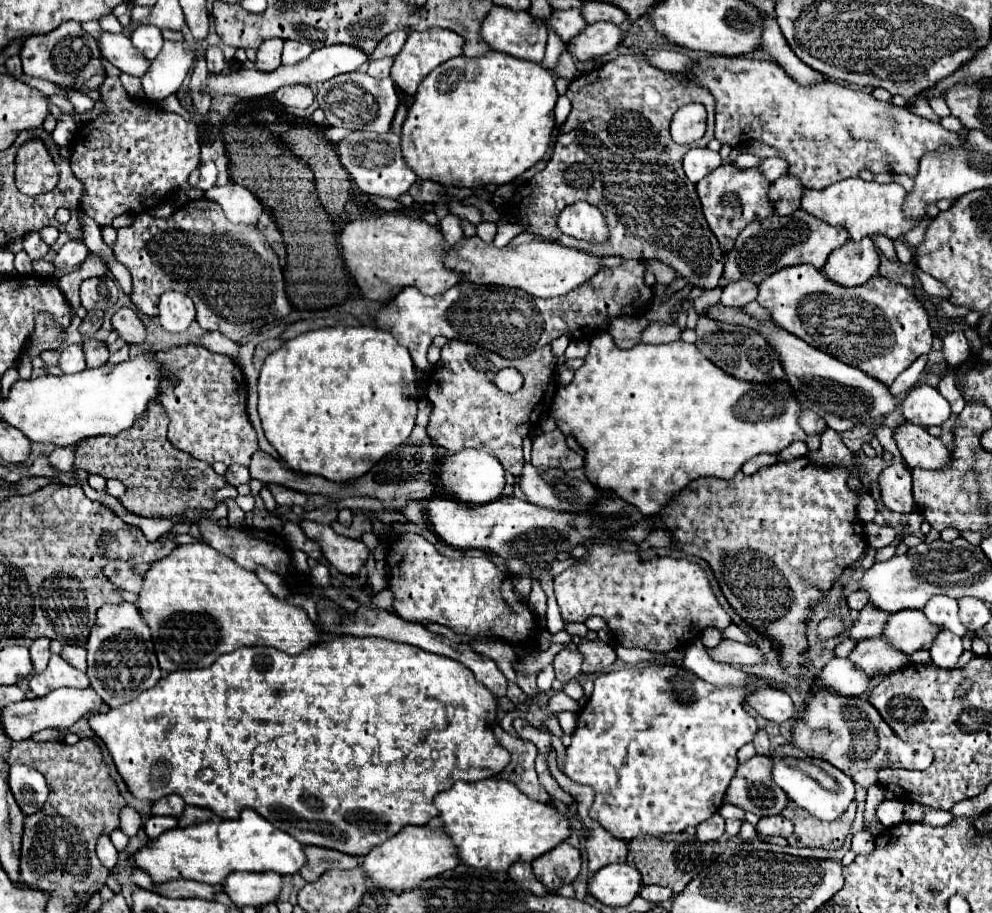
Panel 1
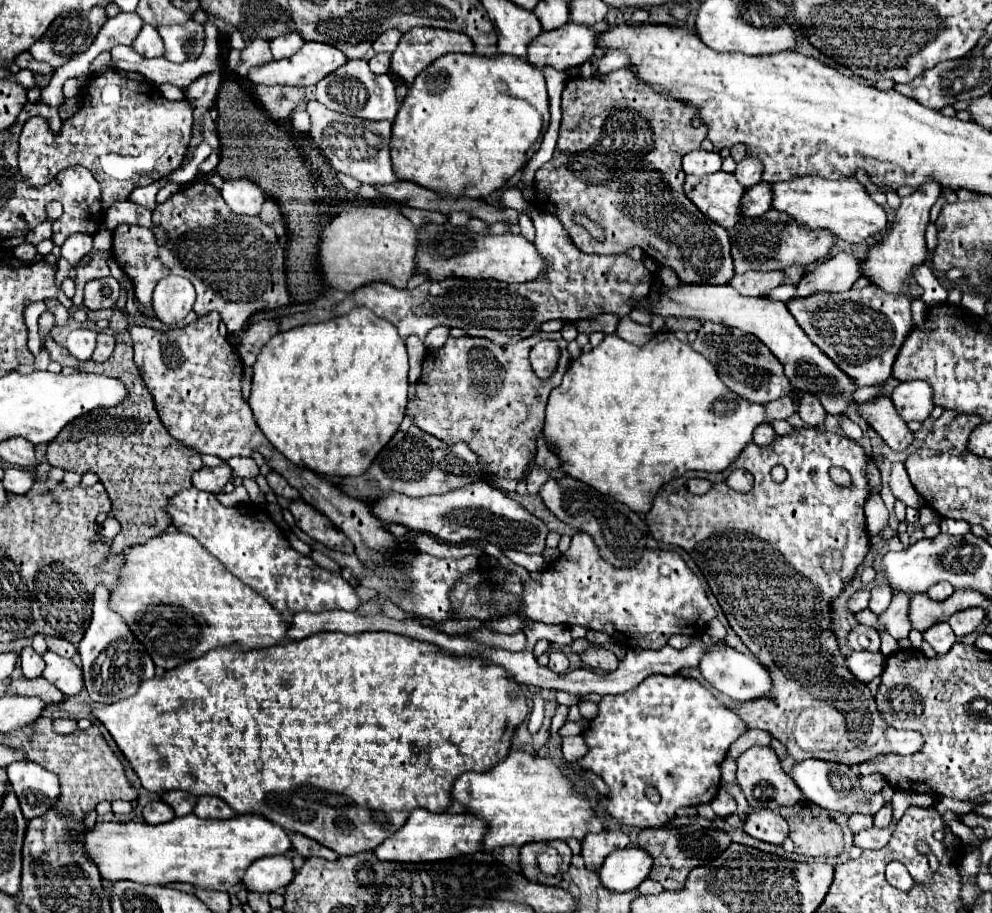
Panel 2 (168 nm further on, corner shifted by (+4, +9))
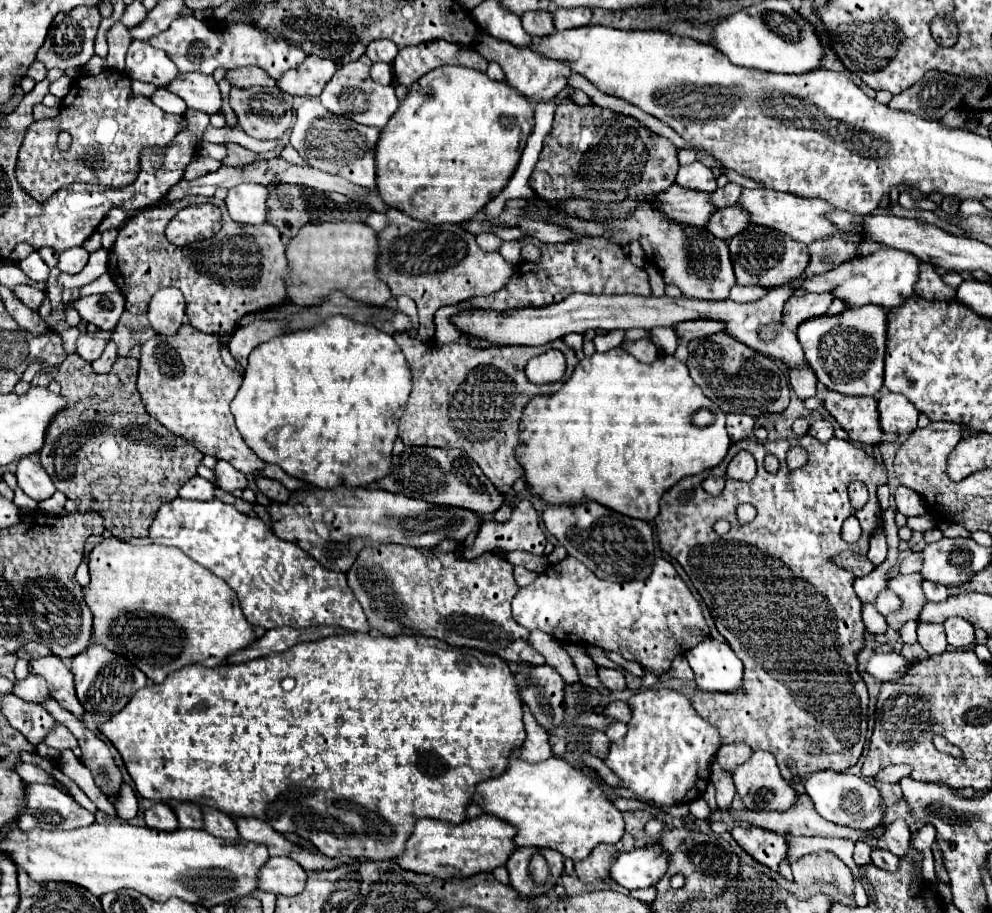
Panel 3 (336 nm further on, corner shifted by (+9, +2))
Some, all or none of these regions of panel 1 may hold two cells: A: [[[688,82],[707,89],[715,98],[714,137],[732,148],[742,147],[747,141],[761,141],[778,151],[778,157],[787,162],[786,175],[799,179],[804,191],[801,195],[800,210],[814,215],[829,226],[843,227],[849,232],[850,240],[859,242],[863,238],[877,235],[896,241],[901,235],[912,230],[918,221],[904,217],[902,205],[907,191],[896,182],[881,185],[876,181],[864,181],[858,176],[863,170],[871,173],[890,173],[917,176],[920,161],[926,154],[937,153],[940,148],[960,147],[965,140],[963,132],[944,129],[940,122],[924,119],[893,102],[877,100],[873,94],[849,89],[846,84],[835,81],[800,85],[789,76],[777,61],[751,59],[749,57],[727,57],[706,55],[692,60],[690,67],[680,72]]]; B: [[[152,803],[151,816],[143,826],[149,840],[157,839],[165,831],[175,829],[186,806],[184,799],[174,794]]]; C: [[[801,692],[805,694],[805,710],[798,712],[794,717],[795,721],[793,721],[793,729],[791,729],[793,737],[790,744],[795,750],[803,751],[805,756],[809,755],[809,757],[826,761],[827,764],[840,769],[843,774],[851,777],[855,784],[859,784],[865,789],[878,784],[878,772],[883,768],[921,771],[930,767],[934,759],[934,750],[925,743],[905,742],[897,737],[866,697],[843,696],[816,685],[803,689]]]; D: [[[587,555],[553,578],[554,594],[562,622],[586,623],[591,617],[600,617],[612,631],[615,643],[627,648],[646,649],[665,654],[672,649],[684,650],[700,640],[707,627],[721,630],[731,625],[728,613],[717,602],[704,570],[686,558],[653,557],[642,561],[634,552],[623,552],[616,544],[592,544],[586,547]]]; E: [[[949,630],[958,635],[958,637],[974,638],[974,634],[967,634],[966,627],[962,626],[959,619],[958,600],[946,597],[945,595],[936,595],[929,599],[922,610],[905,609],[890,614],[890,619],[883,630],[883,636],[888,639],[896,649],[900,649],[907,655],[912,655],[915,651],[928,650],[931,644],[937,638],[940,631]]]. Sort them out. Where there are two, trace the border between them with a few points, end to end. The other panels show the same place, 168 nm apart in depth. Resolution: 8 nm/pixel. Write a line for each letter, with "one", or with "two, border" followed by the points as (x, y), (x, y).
A: two, border (857, 177), (836, 180), (820, 189), (804, 188)
B: two, border (151, 814), (171, 815), (178, 819)
C: one
D: one
E: two, border (922, 610), (922, 613), (931, 622), (937, 624), (942, 629)

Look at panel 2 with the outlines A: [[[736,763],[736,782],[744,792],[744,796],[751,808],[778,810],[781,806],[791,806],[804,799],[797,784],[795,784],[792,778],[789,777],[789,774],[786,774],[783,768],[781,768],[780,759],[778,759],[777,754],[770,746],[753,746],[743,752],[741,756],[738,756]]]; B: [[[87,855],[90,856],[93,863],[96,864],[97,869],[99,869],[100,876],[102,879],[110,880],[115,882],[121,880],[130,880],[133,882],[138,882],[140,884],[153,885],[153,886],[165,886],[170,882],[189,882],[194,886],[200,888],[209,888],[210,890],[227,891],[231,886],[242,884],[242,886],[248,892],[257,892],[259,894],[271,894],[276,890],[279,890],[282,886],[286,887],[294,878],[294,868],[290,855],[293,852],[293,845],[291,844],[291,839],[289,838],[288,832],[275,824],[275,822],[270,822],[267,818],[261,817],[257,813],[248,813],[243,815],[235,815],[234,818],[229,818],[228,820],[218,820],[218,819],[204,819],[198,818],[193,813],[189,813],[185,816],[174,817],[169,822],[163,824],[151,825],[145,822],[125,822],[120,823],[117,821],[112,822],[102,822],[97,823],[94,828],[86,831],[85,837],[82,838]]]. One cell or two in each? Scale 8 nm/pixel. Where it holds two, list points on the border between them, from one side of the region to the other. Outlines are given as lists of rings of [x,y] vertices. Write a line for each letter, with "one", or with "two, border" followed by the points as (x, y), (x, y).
A: one
B: two, border (289, 855), (276, 853), (258, 857), (244, 871), (241, 883)

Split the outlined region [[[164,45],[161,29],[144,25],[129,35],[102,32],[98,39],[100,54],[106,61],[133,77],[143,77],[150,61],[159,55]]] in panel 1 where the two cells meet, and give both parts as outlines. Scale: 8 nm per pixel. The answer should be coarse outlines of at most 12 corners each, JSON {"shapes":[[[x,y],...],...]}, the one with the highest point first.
{"shapes":[[[141,26],[130,32],[133,45],[149,61],[164,45],[161,29]],[[102,32],[98,47],[127,75],[143,77],[150,61],[122,32]]]}

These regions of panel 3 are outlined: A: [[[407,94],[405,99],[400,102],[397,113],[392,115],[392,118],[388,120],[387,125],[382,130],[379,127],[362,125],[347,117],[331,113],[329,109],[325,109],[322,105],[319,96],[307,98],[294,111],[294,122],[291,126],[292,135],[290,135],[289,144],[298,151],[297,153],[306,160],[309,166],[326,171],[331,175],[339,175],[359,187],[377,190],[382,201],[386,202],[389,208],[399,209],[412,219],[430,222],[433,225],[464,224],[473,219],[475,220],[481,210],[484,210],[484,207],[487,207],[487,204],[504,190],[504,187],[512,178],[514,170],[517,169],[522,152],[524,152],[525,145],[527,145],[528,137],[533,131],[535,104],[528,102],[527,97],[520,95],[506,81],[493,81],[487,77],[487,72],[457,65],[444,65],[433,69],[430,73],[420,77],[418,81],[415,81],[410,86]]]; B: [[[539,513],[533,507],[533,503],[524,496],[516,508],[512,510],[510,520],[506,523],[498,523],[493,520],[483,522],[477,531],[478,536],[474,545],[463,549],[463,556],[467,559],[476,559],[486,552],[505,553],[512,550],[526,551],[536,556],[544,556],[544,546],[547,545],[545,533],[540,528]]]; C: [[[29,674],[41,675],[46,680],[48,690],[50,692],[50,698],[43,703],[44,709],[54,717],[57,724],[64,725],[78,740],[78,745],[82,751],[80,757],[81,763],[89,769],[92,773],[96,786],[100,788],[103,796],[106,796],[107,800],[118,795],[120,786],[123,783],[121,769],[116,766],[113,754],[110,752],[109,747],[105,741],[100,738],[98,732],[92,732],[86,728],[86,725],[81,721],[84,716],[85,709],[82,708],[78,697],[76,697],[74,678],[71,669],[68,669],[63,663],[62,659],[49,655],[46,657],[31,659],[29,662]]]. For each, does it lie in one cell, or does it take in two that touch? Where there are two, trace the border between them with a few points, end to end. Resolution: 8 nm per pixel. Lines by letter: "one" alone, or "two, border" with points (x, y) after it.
A: two, border (381, 130), (374, 150), (374, 188)
B: one
C: two, border (50, 696), (65, 708), (80, 720)

